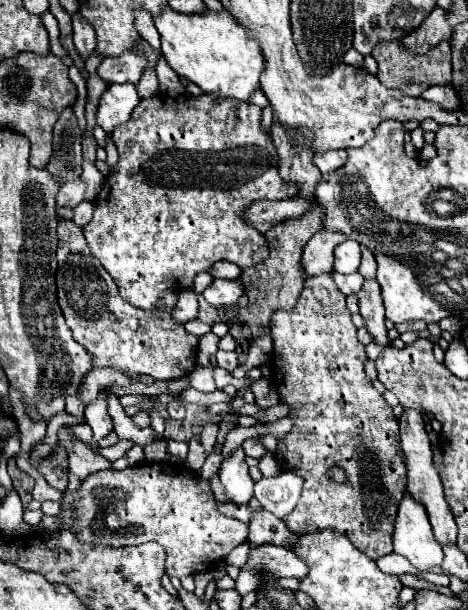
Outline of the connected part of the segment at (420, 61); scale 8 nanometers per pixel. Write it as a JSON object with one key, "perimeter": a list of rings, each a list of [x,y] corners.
{"perimeter":[[[398,41],[378,43],[372,49],[372,57],[378,63],[378,79],[384,87],[400,89],[406,95],[418,97],[424,89],[432,85],[448,85],[452,81],[452,63],[450,63],[450,43],[438,43],[428,55],[412,55],[402,49]]]}

